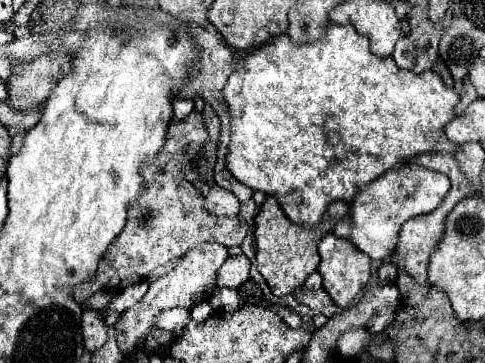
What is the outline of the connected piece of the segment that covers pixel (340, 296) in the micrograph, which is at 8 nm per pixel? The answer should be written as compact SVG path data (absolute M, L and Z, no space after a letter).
M332 232L326 234L322 238L322 242L318 244L318 254L320 254L318 272L324 280L322 282L324 290L330 294L330 298L336 306L346 308L352 302L352 298L366 286L366 282L370 278L370 258L364 252L360 252L356 246L352 246L350 240L336 238Z

